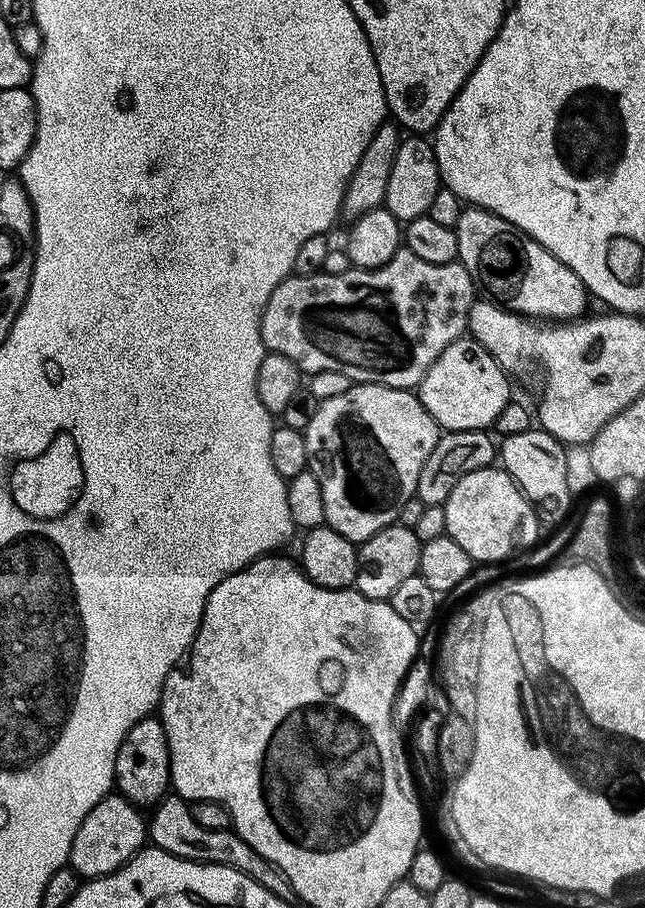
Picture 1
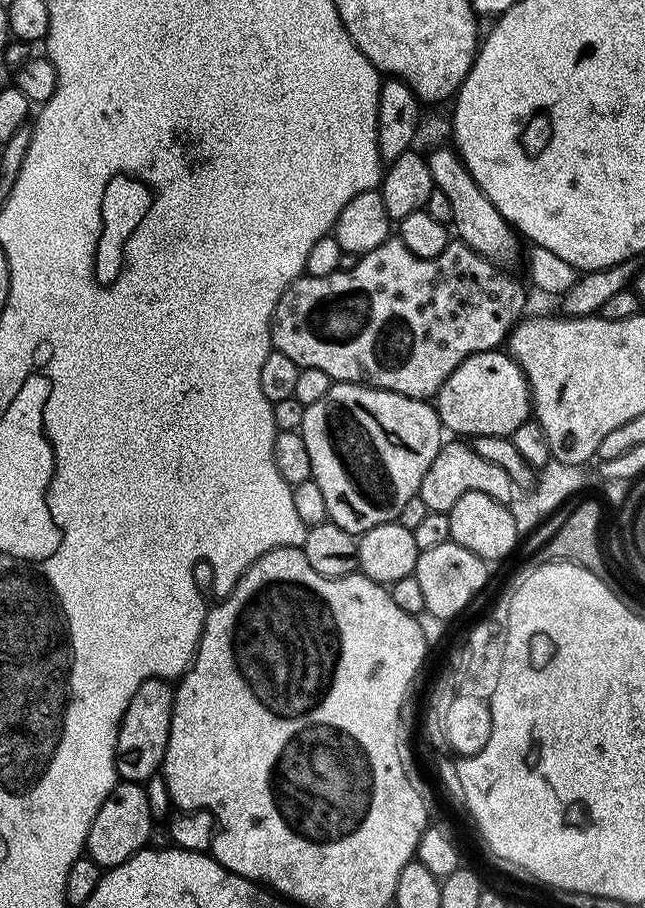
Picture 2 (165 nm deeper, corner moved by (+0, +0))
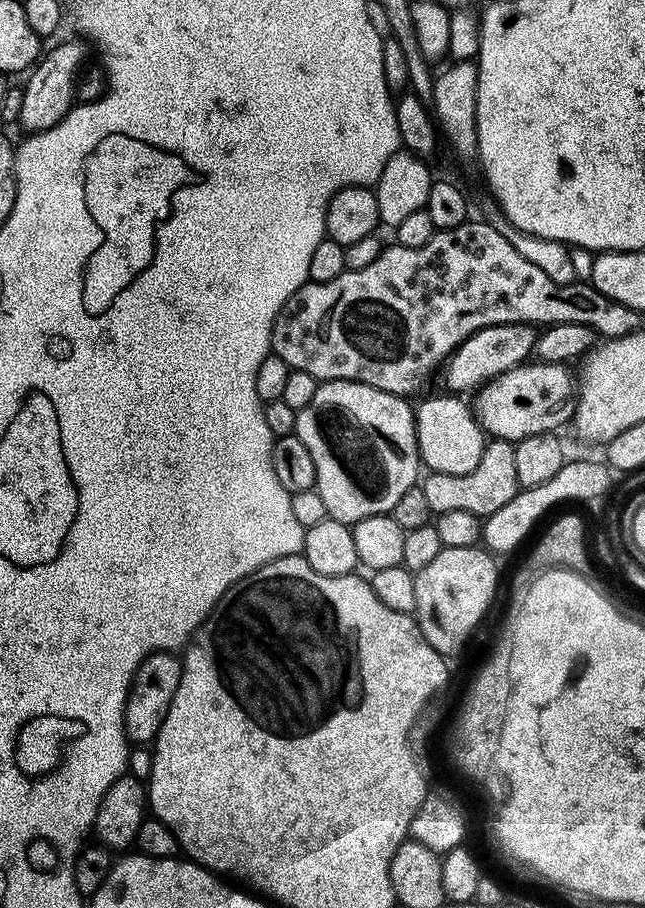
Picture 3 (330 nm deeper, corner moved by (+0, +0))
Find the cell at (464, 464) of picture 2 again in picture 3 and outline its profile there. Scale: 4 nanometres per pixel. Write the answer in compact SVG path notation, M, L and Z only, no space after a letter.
M489 439L484 445L482 462L470 470L470 474L442 474L428 472L423 477L422 487L426 502L434 514L446 511L462 510L479 518L487 518L494 510L502 510L510 498L520 492L518 482L518 462L514 459L515 443L511 440Z

